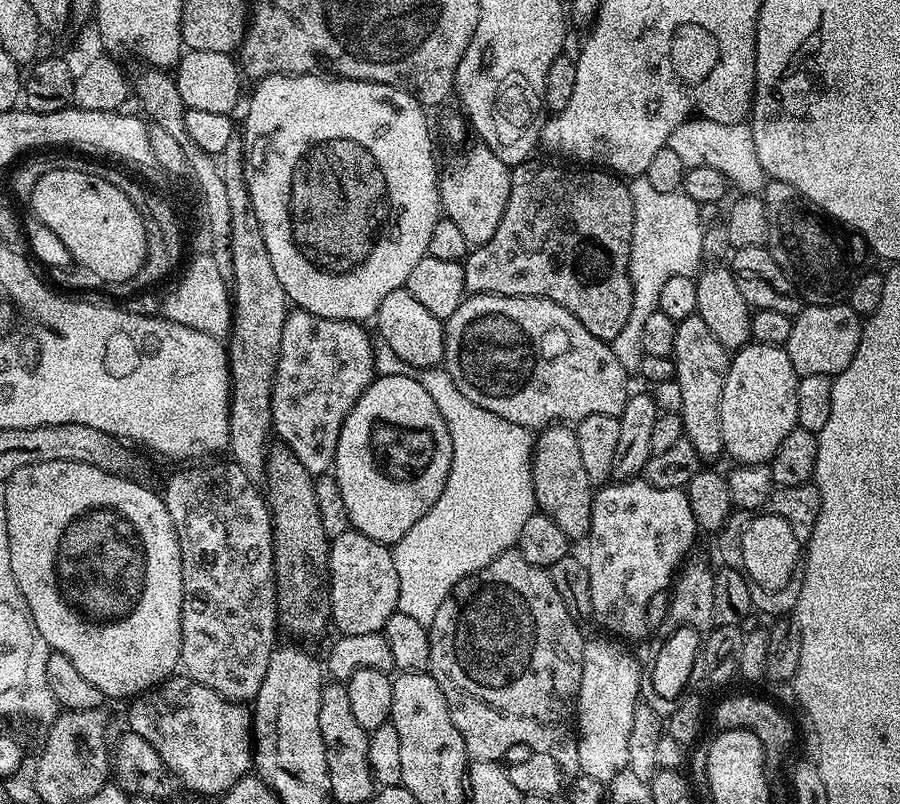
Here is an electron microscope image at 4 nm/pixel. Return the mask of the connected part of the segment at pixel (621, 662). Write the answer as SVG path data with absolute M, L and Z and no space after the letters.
M616 638L585 639L582 654L580 699L576 701L578 717L578 762L580 771L590 778L611 782L628 767L630 726L634 710L642 696L642 668Z

